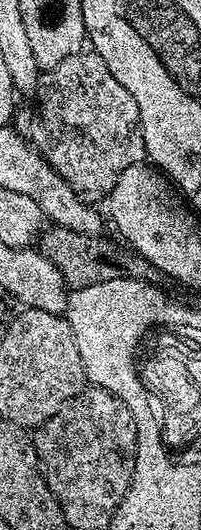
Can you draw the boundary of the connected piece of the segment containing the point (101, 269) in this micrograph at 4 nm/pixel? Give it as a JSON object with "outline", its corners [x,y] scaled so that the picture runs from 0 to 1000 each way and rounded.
{"outline":[[[244,425],[204,438],[194,472],[313,523],[328,543],[443,542],[502,532],[572,530],[577,526],[697,526],[736,534],[796,536],[811,521],[771,500],[751,500],[657,470],[617,464],[577,466],[552,453],[502,443],[418,443],[373,440],[328,428]]]}

